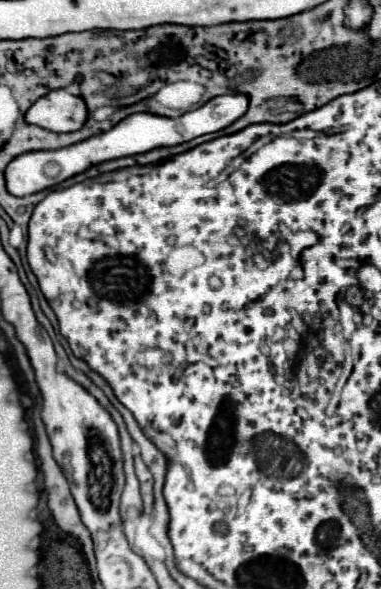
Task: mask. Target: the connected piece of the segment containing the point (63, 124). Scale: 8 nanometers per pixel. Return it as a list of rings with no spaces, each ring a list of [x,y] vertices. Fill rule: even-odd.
[[[57,89],[35,101],[27,111],[25,121],[55,133],[69,133],[83,127],[87,121],[87,107],[81,97]]]

